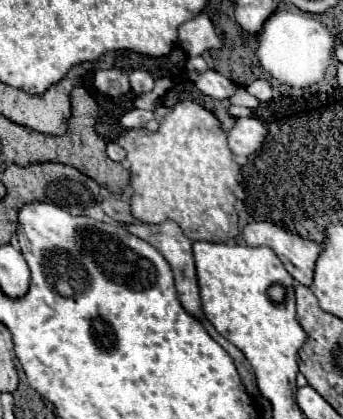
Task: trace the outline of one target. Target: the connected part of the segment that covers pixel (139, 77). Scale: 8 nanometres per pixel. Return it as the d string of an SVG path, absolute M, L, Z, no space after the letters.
M143 69L133 71L129 75L129 81L131 81L131 89L135 93L147 93L147 91L153 89L153 77L151 77L149 71L143 71Z

